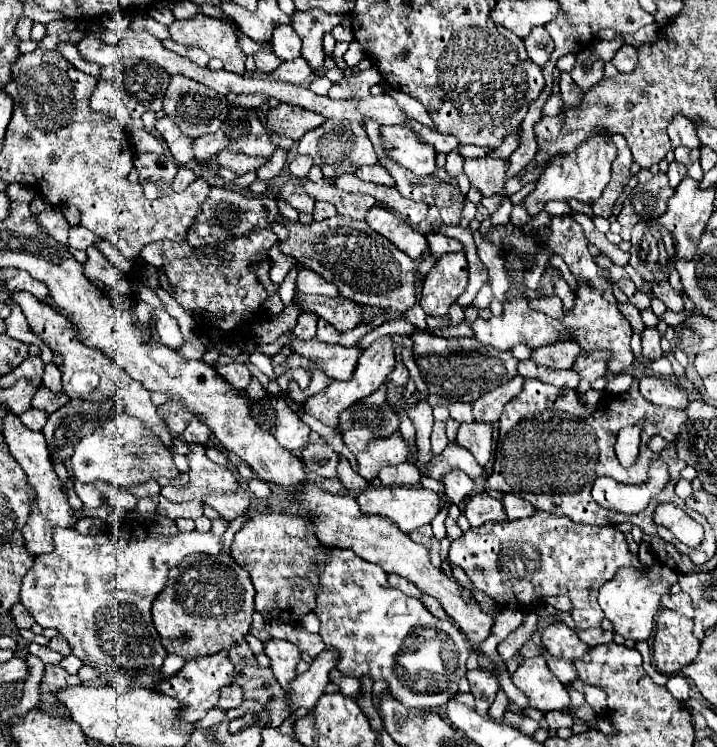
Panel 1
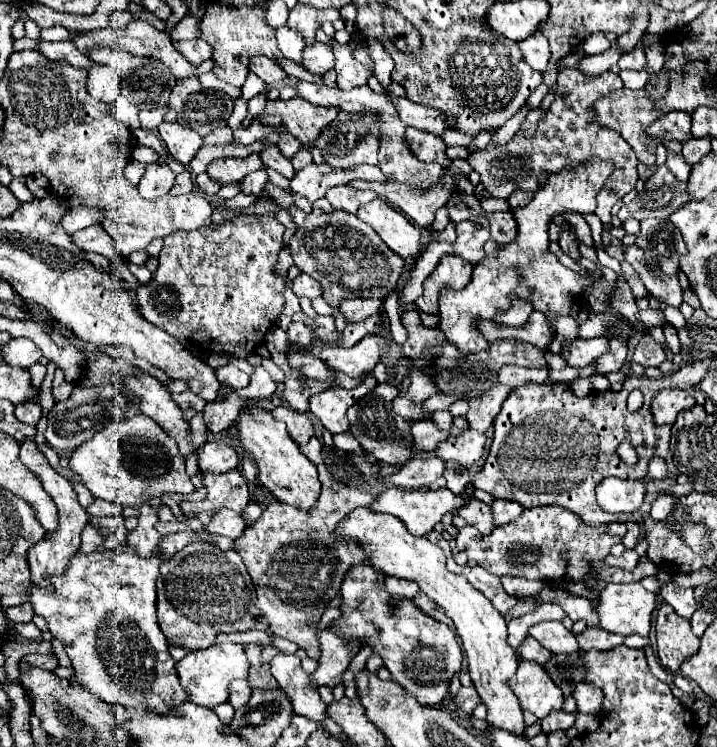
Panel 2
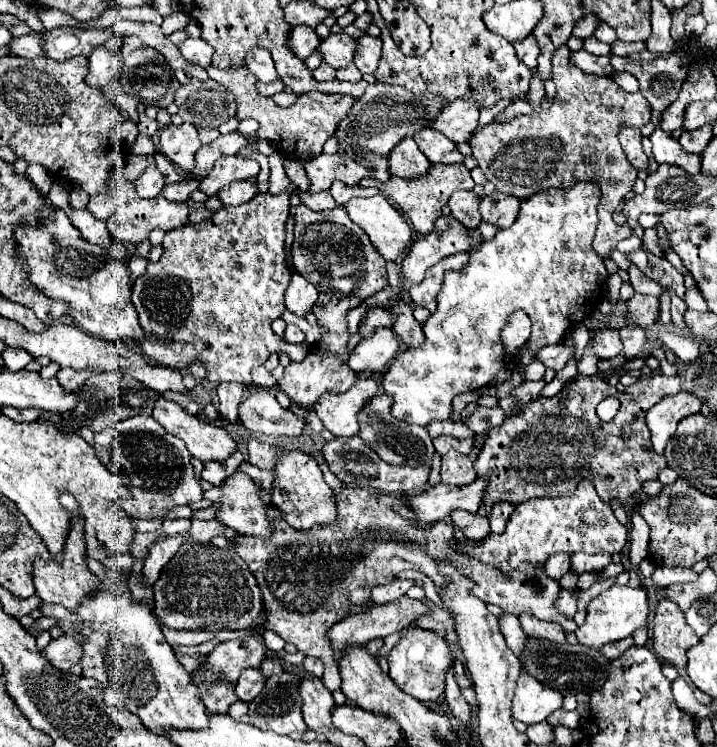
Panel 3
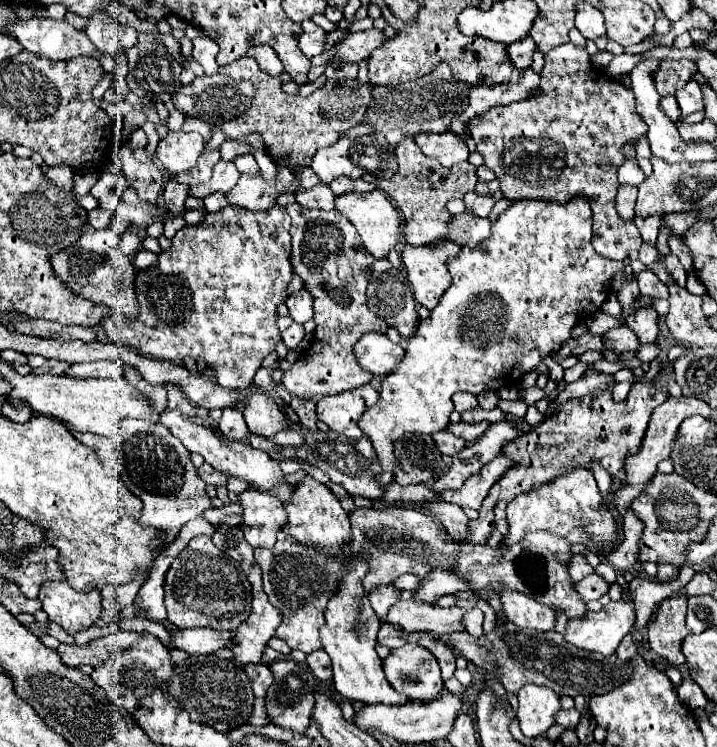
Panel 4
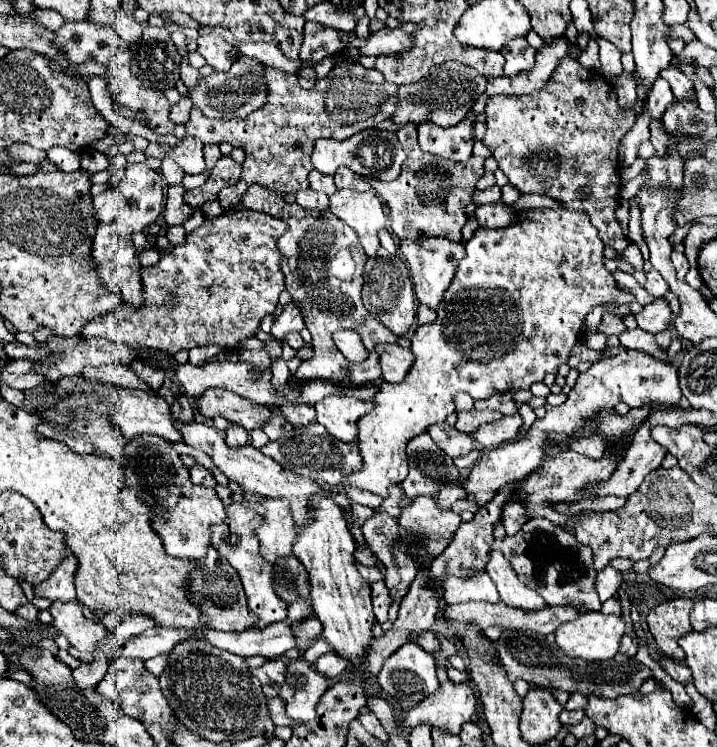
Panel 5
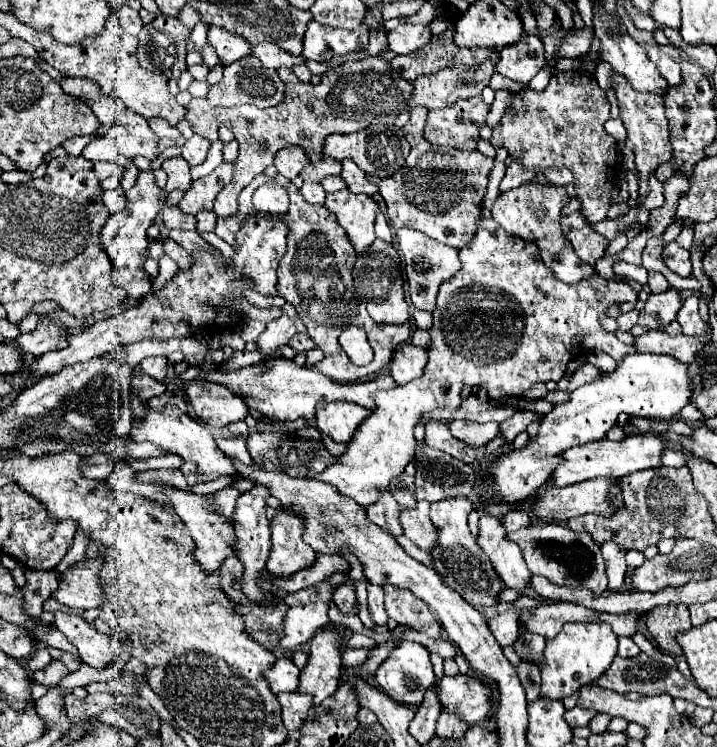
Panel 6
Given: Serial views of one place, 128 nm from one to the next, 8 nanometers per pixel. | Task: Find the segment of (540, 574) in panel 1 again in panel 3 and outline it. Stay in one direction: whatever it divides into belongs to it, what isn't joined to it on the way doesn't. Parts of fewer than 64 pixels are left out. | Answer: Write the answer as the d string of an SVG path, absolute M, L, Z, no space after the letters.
M582 480L578 484L574 496L566 496L566 498L534 498L534 500L518 504L514 508L514 512L512 512L512 518L506 524L506 532L504 534L498 534L496 538L494 536L486 536L484 540L478 540L478 542L472 542L472 540L464 538L464 540L458 542L458 550L468 552L468 556L472 556L472 558L476 558L476 560L480 560L484 564L496 566L500 572L510 572L516 566L524 564L524 562L544 564L550 554L558 554L558 552L574 554L576 548L584 548L586 554L598 554L600 548L608 548L608 552L622 552L626 542L628 542L628 528L622 526L616 520L612 508L598 498L594 486L588 480Z

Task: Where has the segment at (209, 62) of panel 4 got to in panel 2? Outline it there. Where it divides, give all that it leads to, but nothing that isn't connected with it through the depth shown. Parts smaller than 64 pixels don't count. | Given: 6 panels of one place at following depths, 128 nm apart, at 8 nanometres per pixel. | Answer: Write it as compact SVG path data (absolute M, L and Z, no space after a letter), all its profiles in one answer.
M194 38L194 40L184 40L184 42L174 42L174 48L190 62L190 64L202 64L204 60L208 60L212 56L212 48L200 40L200 38Z

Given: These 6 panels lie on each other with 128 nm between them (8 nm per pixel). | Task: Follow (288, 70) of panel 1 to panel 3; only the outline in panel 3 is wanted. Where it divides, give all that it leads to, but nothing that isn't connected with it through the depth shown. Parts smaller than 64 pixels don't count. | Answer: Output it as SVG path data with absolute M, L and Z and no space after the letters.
M330 34L326 40L320 42L316 48L322 54L324 64L330 64L332 68L342 68L352 62L352 54L356 48L356 40L346 34Z

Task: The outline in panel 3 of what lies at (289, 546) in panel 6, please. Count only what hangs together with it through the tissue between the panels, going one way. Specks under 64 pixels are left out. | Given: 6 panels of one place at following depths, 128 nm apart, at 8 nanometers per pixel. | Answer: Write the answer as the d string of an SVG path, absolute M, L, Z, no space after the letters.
M236 470L220 484L222 498L216 510L216 520L244 536L270 536L272 528L266 518L268 506L260 500L256 484Z

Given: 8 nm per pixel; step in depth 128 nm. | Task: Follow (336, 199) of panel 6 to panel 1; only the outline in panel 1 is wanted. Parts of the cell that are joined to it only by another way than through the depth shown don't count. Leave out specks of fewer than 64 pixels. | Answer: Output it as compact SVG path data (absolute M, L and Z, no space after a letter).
M374 206L368 212L366 222L372 230L376 230L384 238L388 238L396 248L400 248L404 254L408 254L414 260L422 258L428 250L424 234L420 234L416 228L408 226L396 214L392 214L388 210L380 210L380 206Z

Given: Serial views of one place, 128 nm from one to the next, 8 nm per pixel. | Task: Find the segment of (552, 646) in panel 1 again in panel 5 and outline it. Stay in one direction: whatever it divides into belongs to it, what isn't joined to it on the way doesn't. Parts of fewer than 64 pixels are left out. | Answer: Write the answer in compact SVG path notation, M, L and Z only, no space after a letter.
M500 550L490 552L490 560L486 564L486 572L490 574L492 582L498 588L500 600L512 608L520 608L524 612L534 612L544 608L544 598L536 592L532 592L530 588L526 588L514 574L514 570L510 568L508 560L504 558L504 554Z

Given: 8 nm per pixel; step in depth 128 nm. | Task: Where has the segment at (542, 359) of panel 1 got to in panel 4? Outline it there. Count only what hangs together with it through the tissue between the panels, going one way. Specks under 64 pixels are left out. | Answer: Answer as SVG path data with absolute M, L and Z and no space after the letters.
M620 326L614 330L608 330L604 334L604 348L616 354L626 354L626 352L636 352L638 350L638 340L636 334L628 326Z

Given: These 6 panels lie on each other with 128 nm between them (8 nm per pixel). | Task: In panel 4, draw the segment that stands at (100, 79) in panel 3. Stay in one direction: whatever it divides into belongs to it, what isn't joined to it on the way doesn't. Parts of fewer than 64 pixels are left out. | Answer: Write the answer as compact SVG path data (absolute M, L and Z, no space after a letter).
M100 12L90 18L88 28L84 30L88 38L92 40L92 44L98 48L98 52L112 56L112 58L116 58L122 52L122 44L118 40L114 26L116 24L112 24L112 18L108 16L108 12Z

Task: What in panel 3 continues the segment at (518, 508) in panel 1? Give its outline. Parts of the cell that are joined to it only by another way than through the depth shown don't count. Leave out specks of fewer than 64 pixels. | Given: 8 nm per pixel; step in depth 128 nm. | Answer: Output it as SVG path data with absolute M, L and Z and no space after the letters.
M500 502L500 504L494 504L494 506L492 506L488 520L490 520L490 528L492 528L494 534L504 532L506 522L508 522L508 516L512 514L512 508L514 508L514 506L508 504L508 502Z

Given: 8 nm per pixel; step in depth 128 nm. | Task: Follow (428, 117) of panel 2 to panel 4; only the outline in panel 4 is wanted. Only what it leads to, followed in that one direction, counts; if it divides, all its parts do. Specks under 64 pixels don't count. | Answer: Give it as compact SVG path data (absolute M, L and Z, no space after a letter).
M526 68L522 72L520 82L516 82L516 84L500 84L500 86L492 86L492 88L490 86L474 88L472 96L470 96L470 108L466 108L458 118L452 120L448 130L454 130L460 136L460 140L468 140L466 124L472 118L484 114L492 106L524 100L530 94L530 90L538 86L538 82L540 82L540 76L532 68Z

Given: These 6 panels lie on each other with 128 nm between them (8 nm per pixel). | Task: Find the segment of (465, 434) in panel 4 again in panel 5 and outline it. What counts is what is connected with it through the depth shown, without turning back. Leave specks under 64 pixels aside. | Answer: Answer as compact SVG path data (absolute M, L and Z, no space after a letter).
M518 414L516 416L504 416L496 422L482 424L476 432L472 432L472 440L480 446L486 446L486 448L500 446L502 442L516 440L520 426L522 426L522 418Z

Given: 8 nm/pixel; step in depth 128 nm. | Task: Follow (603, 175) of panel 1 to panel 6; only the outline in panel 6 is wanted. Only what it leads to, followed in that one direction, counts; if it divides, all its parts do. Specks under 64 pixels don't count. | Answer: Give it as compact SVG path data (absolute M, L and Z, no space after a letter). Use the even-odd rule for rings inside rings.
M582 214L562 216L560 224L564 228L564 236L568 236L568 242L572 244L572 248L576 248L576 254L580 256L580 260L594 266L596 260L604 256L604 250L608 248L610 240L594 232ZM496 228L492 232L478 230L472 244L460 250L462 268L458 274L444 282L438 292L438 304L434 314L434 324L430 328L432 344L428 350L428 364L422 378L408 382L406 386L396 386L392 390L374 392L376 408L364 418L360 428L354 432L348 450L340 460L326 468L322 474L314 476L328 484L334 484L338 492L354 498L360 506L374 504L382 492L388 490L392 478L400 476L404 468L414 458L414 426L422 414L436 408L458 408L462 398L462 388L484 388L492 400L502 396L522 396L536 382L558 382L570 360L584 356L592 350L602 350L614 360L622 360L626 354L634 354L634 346L616 342L616 336L604 332L598 322L598 314L606 312L614 302L638 302L638 294L626 283L600 278L598 274L580 280L576 284L564 284L556 278L546 278L546 264L536 252L536 244L510 236L506 230Z

